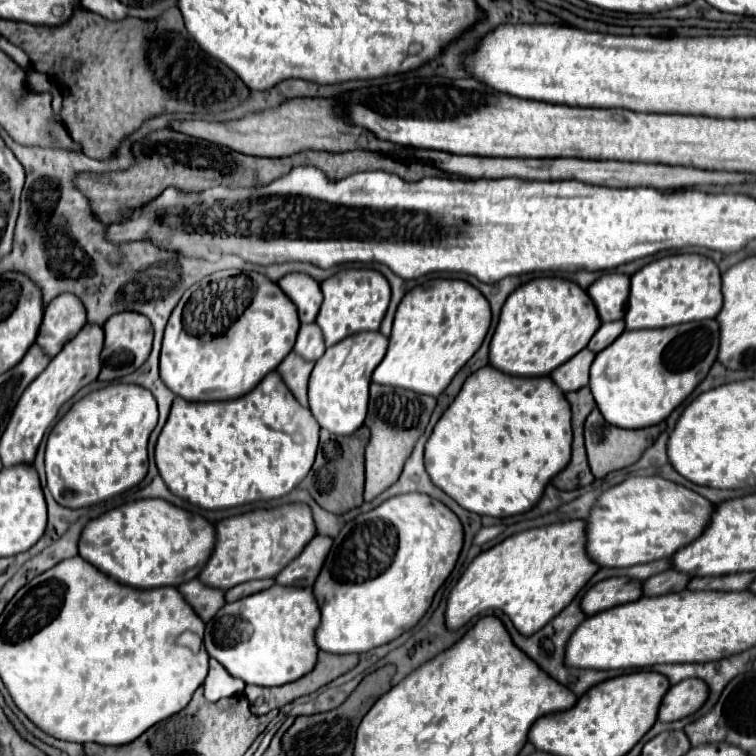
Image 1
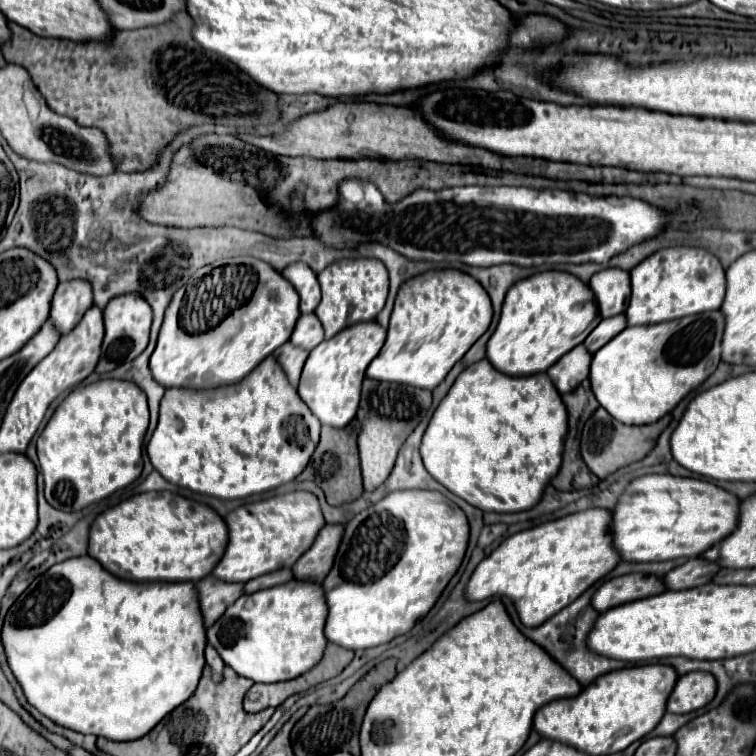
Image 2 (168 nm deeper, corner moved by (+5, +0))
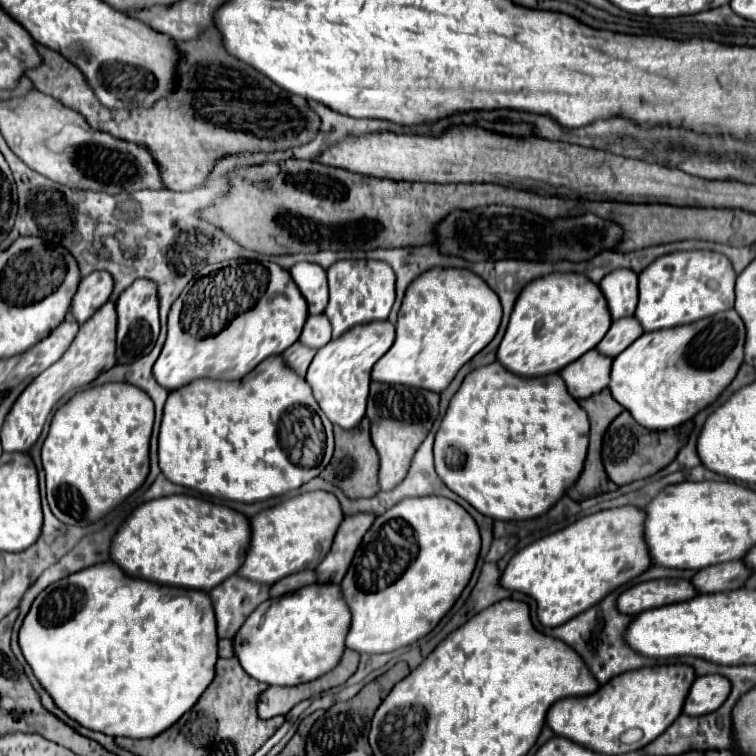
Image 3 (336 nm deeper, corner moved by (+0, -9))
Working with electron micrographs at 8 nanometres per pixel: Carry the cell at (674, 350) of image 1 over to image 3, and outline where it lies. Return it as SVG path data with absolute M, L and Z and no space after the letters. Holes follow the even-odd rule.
M735 310L669 330L645 332L613 358L609 392L649 430L675 428L711 404L735 378L743 358L745 326Z

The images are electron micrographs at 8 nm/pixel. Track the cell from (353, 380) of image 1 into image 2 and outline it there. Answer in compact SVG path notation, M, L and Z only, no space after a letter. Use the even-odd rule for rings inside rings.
M368 321L360 325L350 325L340 331L336 337L322 341L314 347L306 359L298 393L302 401L312 409L312 413L320 419L322 425L346 427L358 409L360 387L364 381L364 371L370 361L378 355L386 341L386 329L380 327L378 321Z

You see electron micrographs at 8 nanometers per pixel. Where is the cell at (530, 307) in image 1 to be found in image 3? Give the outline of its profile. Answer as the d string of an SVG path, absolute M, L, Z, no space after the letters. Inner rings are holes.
M573 272L549 274L549 276L529 282L529 286L525 286L525 290L521 290L521 294L515 302L507 332L499 344L497 362L501 366L505 366L509 372L523 376L523 378L555 374L561 368L565 368L567 364L575 362L585 352L589 352L591 348L595 348L601 342L601 338L605 336L605 332L609 330L609 326L611 326L611 314L609 314L605 296L601 294L597 284L593 284L583 274L573 274Z

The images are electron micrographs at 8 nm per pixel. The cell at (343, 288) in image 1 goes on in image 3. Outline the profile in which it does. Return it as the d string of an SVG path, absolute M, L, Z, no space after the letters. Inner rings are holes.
M339 260L327 270L329 306L327 318L333 326L333 338L357 324L387 320L395 302L395 274L387 262L379 260Z

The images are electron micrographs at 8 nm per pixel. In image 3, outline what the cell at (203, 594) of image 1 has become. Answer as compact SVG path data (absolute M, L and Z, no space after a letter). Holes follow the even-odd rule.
M231 576L215 586L209 596L215 608L219 638L233 638L245 618L269 598L269 586Z

